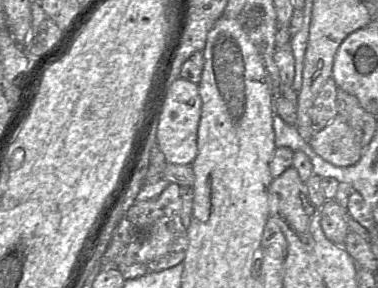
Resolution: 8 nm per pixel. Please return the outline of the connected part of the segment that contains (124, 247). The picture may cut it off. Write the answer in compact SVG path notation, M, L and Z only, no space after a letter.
M169 185L157 197L135 201L126 211L104 252L104 267L141 263L149 271L161 271L182 263L188 248L187 228L181 218L180 186Z

